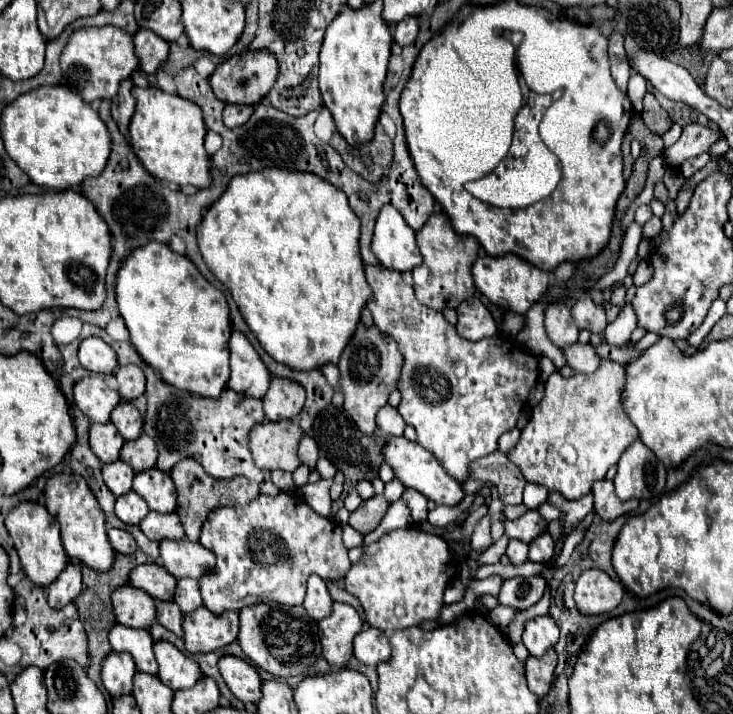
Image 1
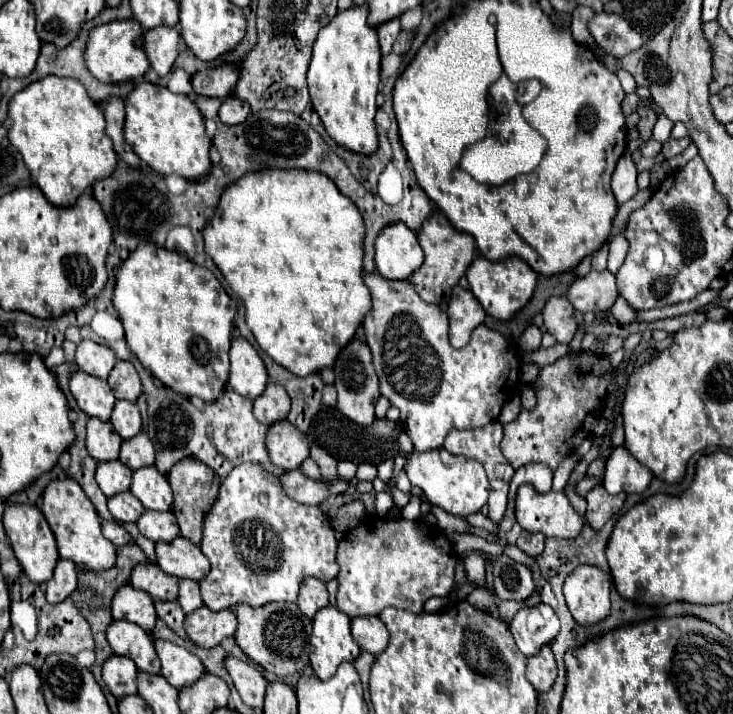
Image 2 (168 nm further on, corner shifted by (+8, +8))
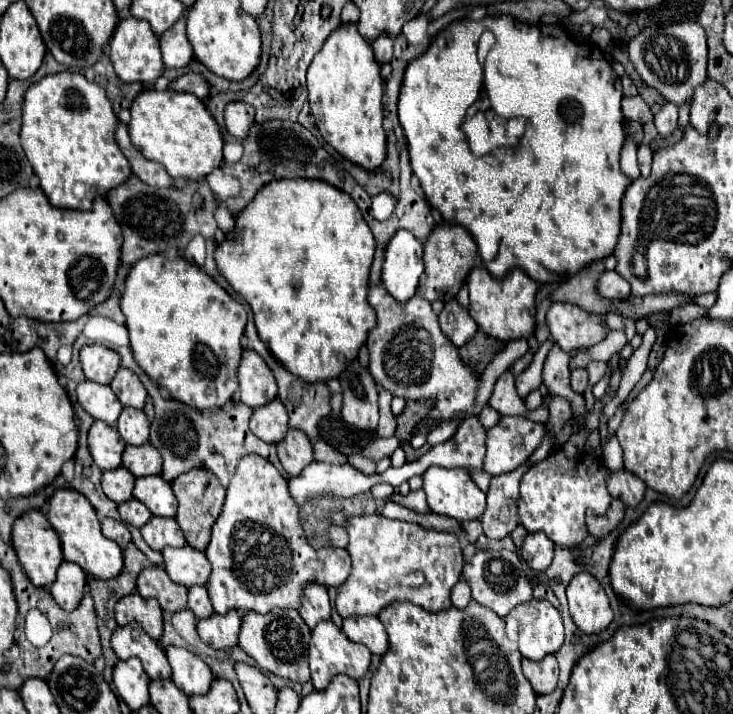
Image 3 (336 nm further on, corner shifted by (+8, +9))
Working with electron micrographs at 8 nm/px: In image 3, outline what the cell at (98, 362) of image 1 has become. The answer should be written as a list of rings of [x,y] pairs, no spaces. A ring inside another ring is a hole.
[[[88,345],[80,351],[80,363],[90,381],[110,385],[120,367],[120,355],[106,345]]]

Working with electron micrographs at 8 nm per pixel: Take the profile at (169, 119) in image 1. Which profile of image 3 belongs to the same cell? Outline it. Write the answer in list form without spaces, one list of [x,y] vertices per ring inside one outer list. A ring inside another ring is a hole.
[[[144,89],[134,99],[134,103],[130,107],[130,115],[132,115],[132,119],[128,123],[128,133],[130,133],[132,143],[144,153],[146,159],[162,163],[170,177],[198,181],[198,179],[206,177],[212,169],[220,167],[220,163],[222,163],[222,147],[224,147],[224,139],[222,139],[220,127],[214,121],[214,117],[210,115],[210,111],[206,109],[206,105],[200,99],[196,99],[194,95],[172,93],[170,89],[162,91],[162,93]]]

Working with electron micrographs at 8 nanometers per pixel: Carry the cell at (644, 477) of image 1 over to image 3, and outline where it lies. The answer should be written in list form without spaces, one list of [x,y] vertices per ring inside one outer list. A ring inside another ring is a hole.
[[[614,471],[608,477],[608,491],[614,499],[624,501],[624,505],[628,507],[636,507],[642,499],[644,499],[644,491],[646,491],[646,483],[632,475],[630,471]]]

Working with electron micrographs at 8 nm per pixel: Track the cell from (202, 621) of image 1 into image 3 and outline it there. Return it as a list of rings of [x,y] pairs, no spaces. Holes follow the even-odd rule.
[[[228,611],[226,615],[214,613],[212,617],[198,621],[198,635],[212,649],[232,649],[234,645],[238,645],[240,623],[240,611]]]

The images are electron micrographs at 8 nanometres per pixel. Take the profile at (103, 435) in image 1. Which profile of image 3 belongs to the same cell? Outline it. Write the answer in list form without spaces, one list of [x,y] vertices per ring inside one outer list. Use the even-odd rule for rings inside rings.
[[[94,421],[88,431],[88,447],[96,465],[102,471],[118,469],[122,465],[122,453],[126,443],[116,427],[106,425],[104,421]]]

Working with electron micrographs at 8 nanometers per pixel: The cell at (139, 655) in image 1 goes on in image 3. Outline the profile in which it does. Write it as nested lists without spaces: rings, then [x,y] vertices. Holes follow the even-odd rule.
[[[138,623],[118,627],[112,635],[112,649],[118,659],[138,657],[150,679],[170,679],[172,669],[162,647],[150,639]]]

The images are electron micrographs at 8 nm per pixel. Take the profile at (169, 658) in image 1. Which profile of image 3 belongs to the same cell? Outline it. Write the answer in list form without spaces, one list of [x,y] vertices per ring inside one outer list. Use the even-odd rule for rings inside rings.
[[[168,647],[166,655],[172,665],[172,681],[178,689],[182,689],[188,695],[208,693],[214,675],[198,655],[182,647]]]

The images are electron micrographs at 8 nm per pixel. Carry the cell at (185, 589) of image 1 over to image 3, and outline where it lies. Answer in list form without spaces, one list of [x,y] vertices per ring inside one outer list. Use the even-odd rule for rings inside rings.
[[[190,587],[188,591],[188,609],[194,611],[194,615],[198,619],[206,619],[214,613],[212,609],[212,603],[208,599],[208,593],[206,593],[206,587]]]

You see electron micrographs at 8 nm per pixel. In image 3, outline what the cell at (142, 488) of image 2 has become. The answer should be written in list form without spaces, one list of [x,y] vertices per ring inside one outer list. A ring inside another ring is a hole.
[[[160,475],[138,477],[136,487],[134,487],[134,497],[142,501],[154,515],[160,515],[160,517],[176,515],[178,501],[172,493],[170,483],[164,481]]]

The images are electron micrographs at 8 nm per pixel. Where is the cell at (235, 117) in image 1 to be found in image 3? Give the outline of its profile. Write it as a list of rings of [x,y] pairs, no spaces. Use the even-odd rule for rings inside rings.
[[[244,101],[228,103],[226,113],[224,113],[224,121],[226,121],[226,129],[230,135],[244,139],[244,137],[248,137],[250,125],[254,123],[254,107]]]

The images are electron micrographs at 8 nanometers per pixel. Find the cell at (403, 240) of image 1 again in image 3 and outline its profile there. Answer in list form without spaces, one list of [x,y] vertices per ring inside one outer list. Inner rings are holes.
[[[396,231],[386,247],[382,283],[400,303],[410,301],[418,291],[418,279],[424,273],[422,243],[408,231]]]

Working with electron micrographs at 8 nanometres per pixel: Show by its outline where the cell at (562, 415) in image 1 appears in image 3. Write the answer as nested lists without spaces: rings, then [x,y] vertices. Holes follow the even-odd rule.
[[[520,415],[502,417],[500,423],[488,431],[484,471],[490,475],[502,475],[516,469],[536,451],[542,433],[542,423],[534,423]]]

